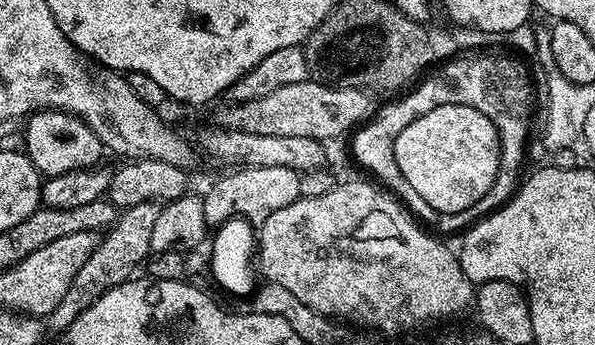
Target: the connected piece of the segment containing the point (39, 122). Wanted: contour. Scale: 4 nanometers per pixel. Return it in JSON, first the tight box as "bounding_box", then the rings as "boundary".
{"bounding_box":[25,109,105,178],"boundary":[[[41,109],[30,114],[25,124],[27,124],[26,155],[35,164],[35,170],[44,178],[65,175],[65,171],[90,169],[104,160],[105,150],[97,135],[72,113],[63,113],[60,109]]]}

